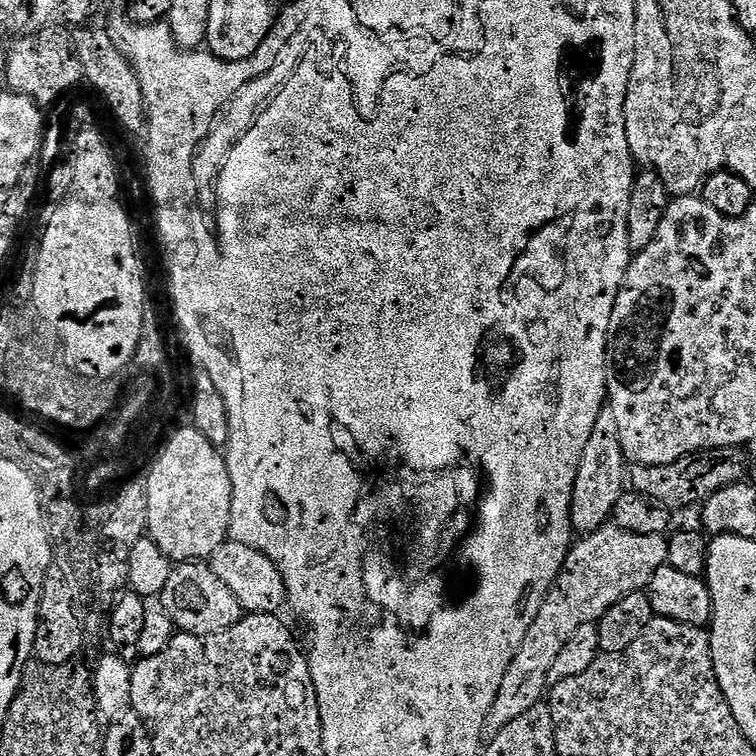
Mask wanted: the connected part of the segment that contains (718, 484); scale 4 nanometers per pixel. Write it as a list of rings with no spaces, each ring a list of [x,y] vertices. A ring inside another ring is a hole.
[[[743,447],[704,448],[700,452],[691,452],[669,464],[652,466],[650,464],[632,464],[626,480],[631,491],[646,494],[646,498],[658,498],[658,502],[667,508],[679,510],[691,504],[699,505],[710,499],[718,490],[731,484],[739,484],[745,479],[750,461]]]

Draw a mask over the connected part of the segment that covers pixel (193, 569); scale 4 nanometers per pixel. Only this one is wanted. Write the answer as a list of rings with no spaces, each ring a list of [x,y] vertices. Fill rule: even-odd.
[[[204,562],[177,563],[158,602],[168,611],[180,632],[189,632],[195,636],[220,632],[223,628],[237,624],[242,615],[238,598],[234,598],[230,586],[226,586],[226,582],[222,582],[222,578],[218,578],[218,574],[214,574],[211,566]]]

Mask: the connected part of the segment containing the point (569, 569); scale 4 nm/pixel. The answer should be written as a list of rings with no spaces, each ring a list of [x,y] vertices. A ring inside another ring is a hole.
[[[609,522],[596,532],[581,535],[573,543],[558,578],[546,594],[538,618],[534,618],[534,626],[526,630],[526,638],[522,638],[522,646],[518,646],[518,654],[514,662],[510,662],[510,670],[506,670],[506,678],[502,678],[498,698],[494,698],[494,706],[490,706],[487,731],[499,732],[505,724],[541,703],[550,688],[550,666],[554,666],[554,658],[558,658],[570,637],[582,626],[595,625],[606,610],[626,598],[626,594],[647,589],[656,571],[666,563],[668,541],[660,534],[647,536],[628,532],[615,522]]]

